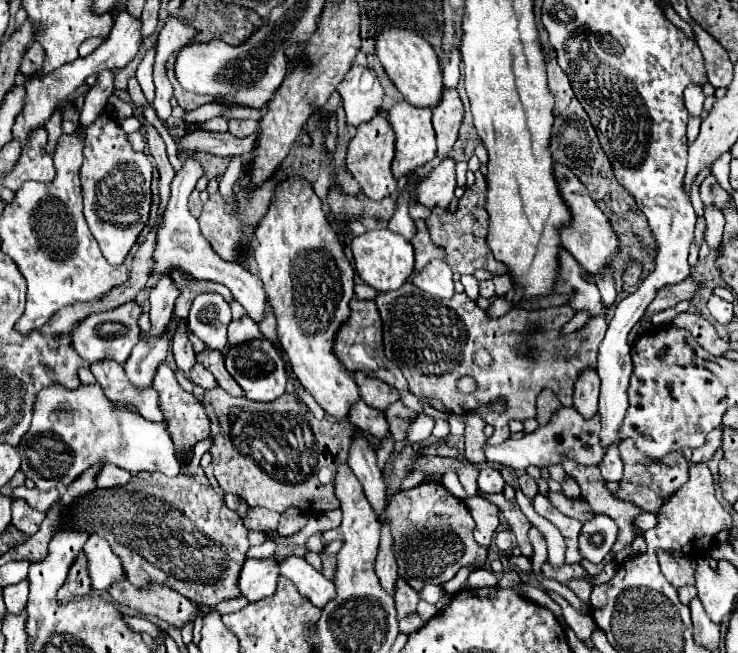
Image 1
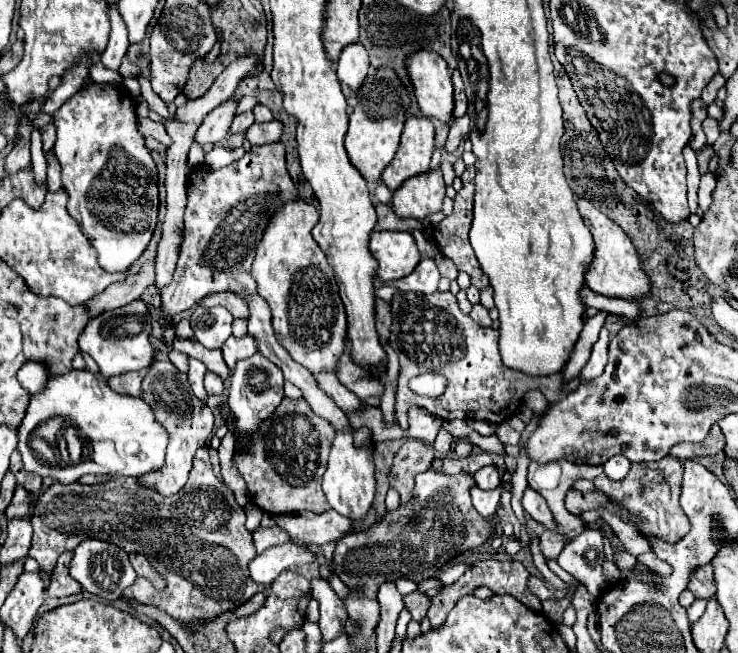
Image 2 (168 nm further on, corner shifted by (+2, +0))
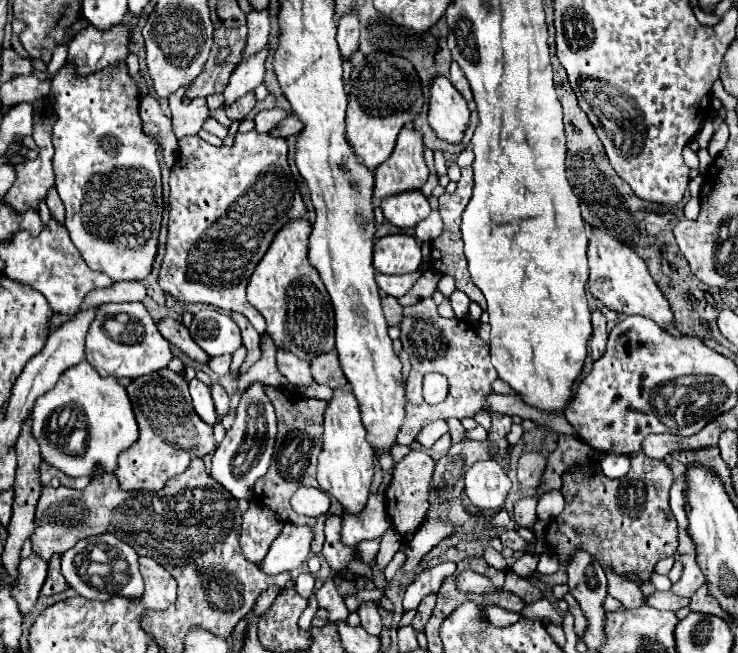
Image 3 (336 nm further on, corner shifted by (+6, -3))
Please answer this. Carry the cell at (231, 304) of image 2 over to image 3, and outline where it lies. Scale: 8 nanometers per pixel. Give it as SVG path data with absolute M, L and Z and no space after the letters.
M232 312L230 316L232 316L232 320L238 324L238 328L242 330L244 346L246 346L246 350L248 350L248 354L246 354L242 366L240 366L240 374L244 374L252 364L256 364L256 362L260 360L260 344L258 344L258 342L260 342L260 334L252 328L252 324L250 324L242 314Z

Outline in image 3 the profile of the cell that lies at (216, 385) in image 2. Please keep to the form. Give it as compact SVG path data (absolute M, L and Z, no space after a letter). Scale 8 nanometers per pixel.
M214 384L210 390L212 390L212 398L214 398L214 406L216 406L218 416L226 416L230 410L230 398L228 398L226 390L220 384Z

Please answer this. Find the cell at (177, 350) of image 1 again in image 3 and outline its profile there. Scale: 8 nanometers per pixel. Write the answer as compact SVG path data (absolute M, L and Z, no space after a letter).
M192 380L190 382L190 396L192 396L192 406L196 410L196 414L210 426L214 426L218 422L218 414L214 410L214 402L210 396L210 388L206 384L202 384L200 380Z

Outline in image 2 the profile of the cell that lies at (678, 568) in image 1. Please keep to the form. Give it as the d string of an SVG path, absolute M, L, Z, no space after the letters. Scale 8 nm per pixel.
M710 563L692 571L688 589L696 597L704 597L704 599L710 599L714 595L714 575L712 575L712 565Z

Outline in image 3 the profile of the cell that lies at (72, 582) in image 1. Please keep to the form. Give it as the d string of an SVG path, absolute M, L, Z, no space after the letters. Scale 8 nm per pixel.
M54 554L48 562L48 576L46 576L46 582L40 590L42 596L52 596L52 594L58 594L58 592L64 592L68 588L64 576L60 574L60 556Z

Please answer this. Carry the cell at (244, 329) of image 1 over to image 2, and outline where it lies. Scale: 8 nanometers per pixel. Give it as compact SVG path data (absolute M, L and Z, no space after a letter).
M232 335L232 337L228 337L228 343L224 343L222 353L224 353L226 365L232 369L238 359L246 359L246 357L256 353L256 343L254 343L254 339L250 335L244 335L240 339Z

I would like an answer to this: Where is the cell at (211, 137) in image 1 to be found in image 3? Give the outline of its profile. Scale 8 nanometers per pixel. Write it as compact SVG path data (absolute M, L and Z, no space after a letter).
M290 116L290 118L286 118L286 120L282 120L270 134L272 136L282 136L282 138L288 138L288 136L292 136L292 134L298 134L300 130L302 130L304 126L302 126L302 122L296 118L296 116Z

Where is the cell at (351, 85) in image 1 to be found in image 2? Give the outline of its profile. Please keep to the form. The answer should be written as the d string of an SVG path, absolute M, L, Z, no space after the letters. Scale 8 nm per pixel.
M360 43L348 45L338 59L336 71L338 71L340 83L348 85L350 91L356 93L362 87L362 83L370 71L370 61L368 61L366 49Z

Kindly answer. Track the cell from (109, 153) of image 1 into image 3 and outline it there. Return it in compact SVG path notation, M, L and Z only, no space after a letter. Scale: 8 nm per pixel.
M66 62L50 80L50 102L58 114L54 126L54 174L56 190L66 206L66 228L74 246L80 250L84 262L102 274L108 274L114 282L144 280L154 264L158 252L160 222L164 212L162 200L162 174L158 162L158 142L142 130L138 116L140 88L134 80L122 78L128 72L126 62L110 64L108 70L96 72L82 82L76 74L76 66Z

